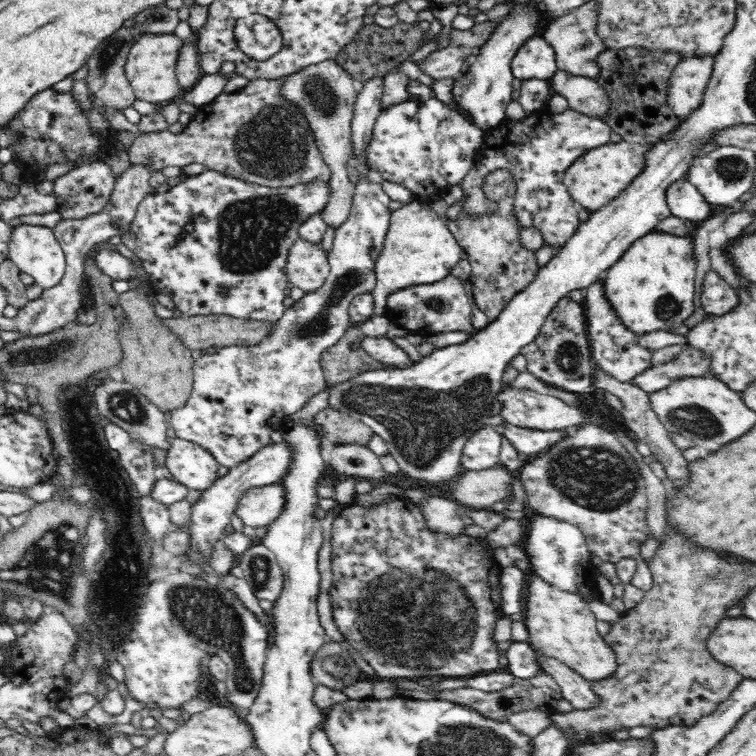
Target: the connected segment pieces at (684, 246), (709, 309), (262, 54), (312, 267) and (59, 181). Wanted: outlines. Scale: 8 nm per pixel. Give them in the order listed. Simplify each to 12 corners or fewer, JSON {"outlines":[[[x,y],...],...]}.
{"outlines":[[[648,232],[602,276],[638,337],[694,312],[690,236]],[[711,269],[701,306],[720,316],[739,305],[738,292]],[[268,17],[241,18],[234,35],[240,50],[258,61],[282,46]],[[299,238],[286,273],[312,293],[329,276],[326,250]],[[103,158],[53,180],[56,210],[81,219],[108,202],[114,172]]]}

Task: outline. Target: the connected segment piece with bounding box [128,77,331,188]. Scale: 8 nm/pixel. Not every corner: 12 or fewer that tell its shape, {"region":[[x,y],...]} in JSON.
{"region":[[286,77],[197,107],[180,134],[128,148],[153,171],[193,162],[267,187],[328,165]]}

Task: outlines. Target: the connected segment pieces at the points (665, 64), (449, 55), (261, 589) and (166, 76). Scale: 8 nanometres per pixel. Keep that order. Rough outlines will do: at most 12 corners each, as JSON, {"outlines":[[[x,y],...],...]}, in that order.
{"outlines":[[[609,49],[596,81],[602,120],[651,145],[681,121],[668,103],[683,54]],[[450,45],[432,52],[418,66],[437,81],[461,76],[470,48]],[[257,542],[237,565],[254,594],[274,603],[284,586],[277,557]],[[141,34],[124,73],[137,99],[185,92],[175,77],[175,35]]]}

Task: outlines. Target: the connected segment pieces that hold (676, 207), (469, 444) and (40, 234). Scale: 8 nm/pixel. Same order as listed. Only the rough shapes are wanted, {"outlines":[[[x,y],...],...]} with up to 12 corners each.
{"outlines":[[[679,179],[667,190],[673,216],[697,224],[712,206],[690,183]],[[491,424],[466,442],[465,470],[500,463],[501,434]],[[13,227],[8,257],[48,290],[66,273],[51,228]]]}

